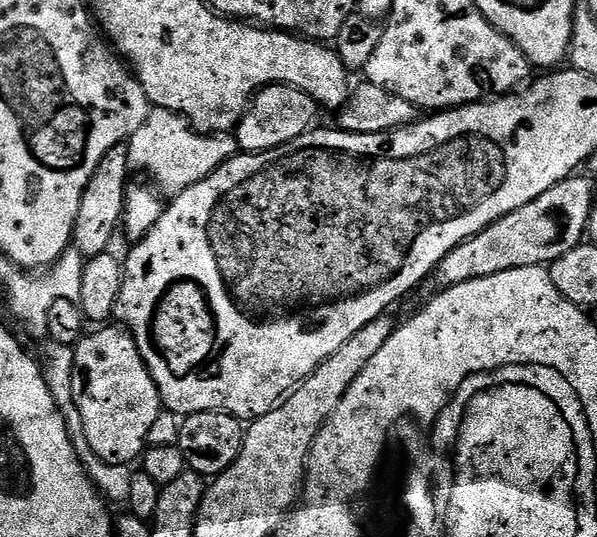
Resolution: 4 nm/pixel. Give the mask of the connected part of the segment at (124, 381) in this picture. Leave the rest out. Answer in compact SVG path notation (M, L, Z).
M112 326L89 331L74 346L74 402L90 450L94 450L102 462L131 465L132 460L139 461L143 457L150 426L154 426L162 405L158 386L146 362L142 362L132 335L123 327L108 327Z

